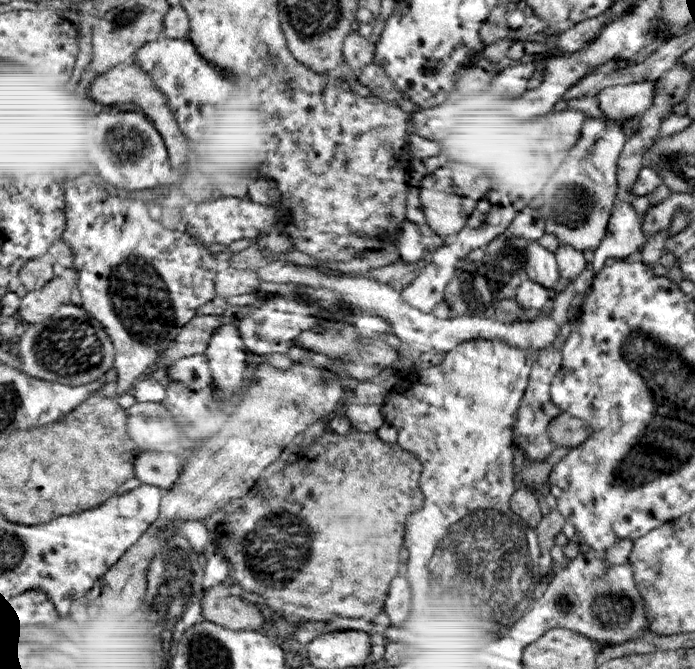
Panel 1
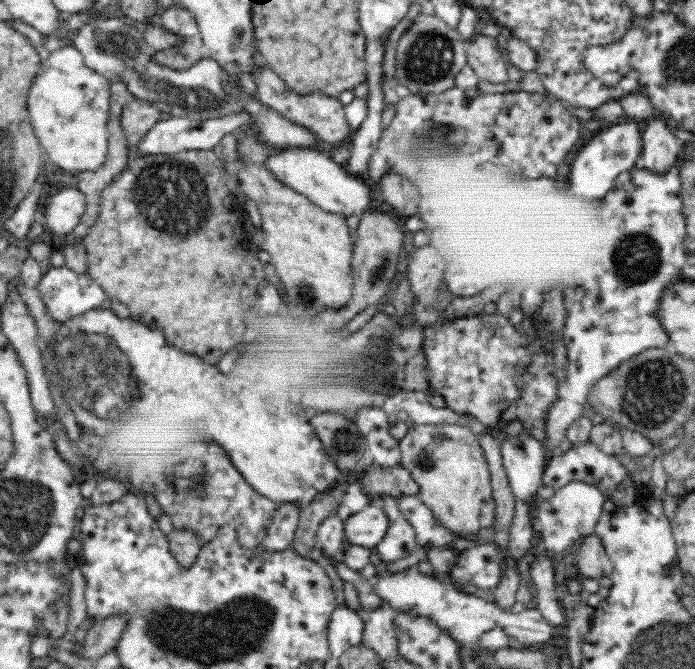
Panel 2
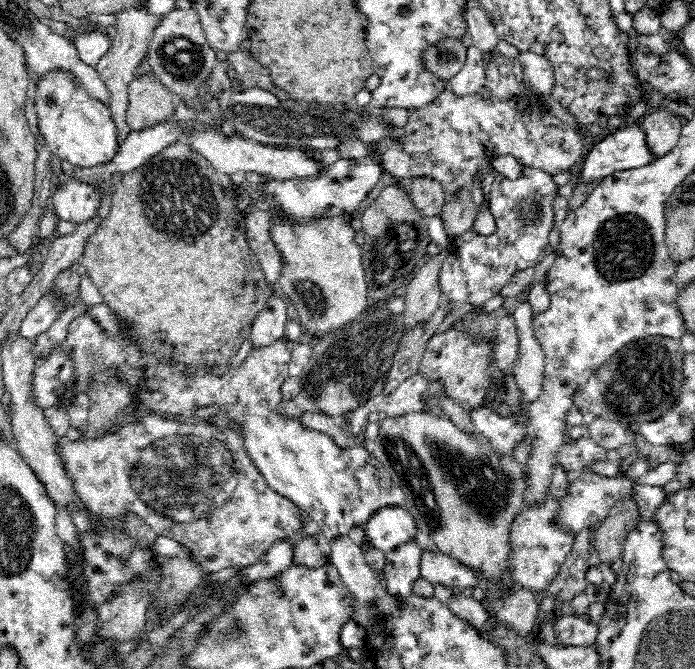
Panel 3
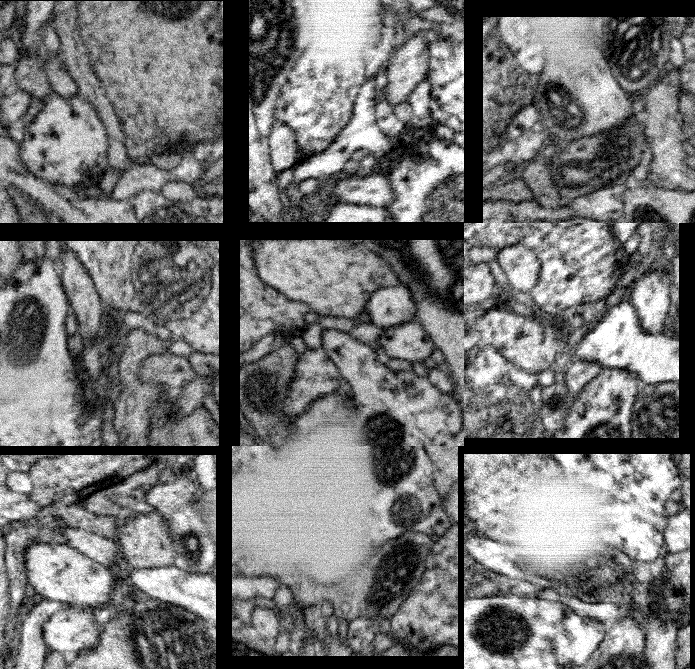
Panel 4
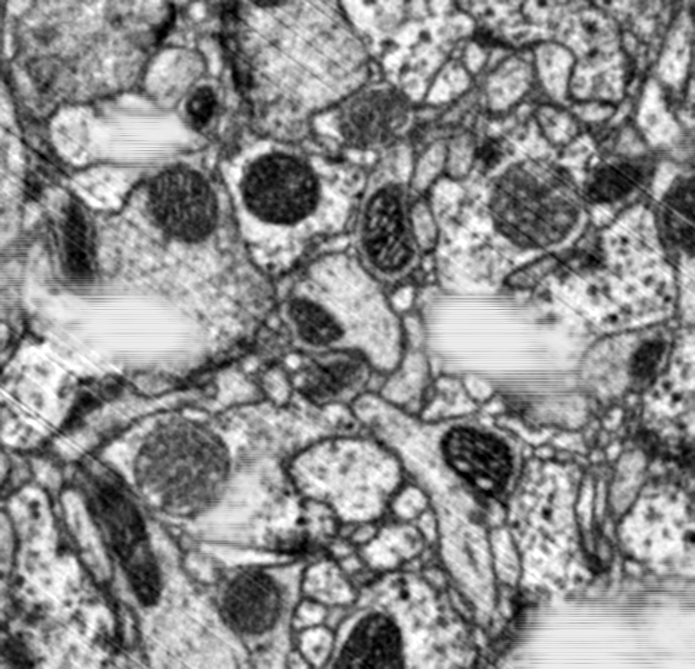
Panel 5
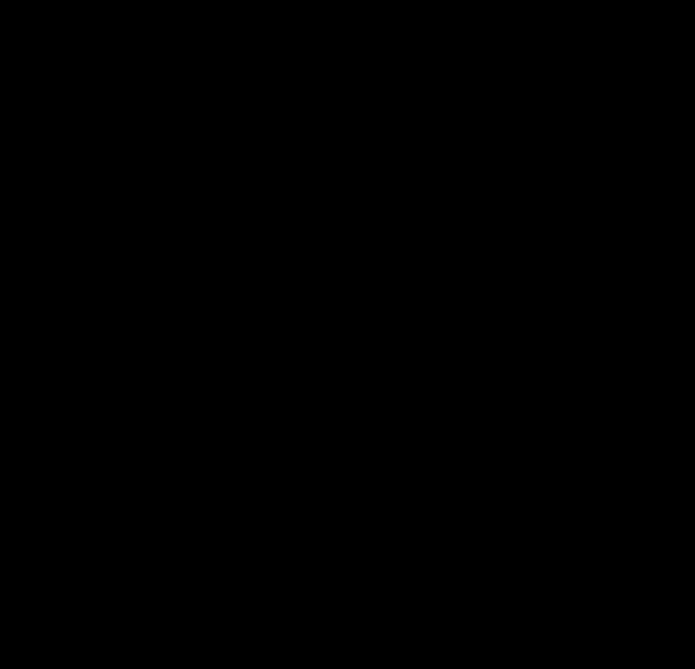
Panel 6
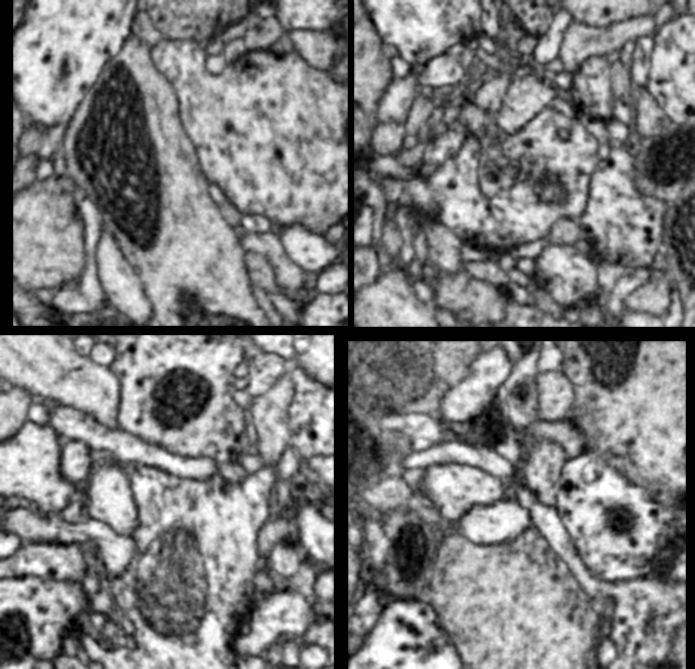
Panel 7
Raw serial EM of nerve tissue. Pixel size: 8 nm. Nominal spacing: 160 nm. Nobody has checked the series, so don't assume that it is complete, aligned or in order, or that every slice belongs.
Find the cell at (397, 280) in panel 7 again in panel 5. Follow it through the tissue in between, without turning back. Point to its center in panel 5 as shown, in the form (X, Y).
(337, 305)

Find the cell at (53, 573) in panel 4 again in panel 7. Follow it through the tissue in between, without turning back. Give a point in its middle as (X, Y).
(456, 489)

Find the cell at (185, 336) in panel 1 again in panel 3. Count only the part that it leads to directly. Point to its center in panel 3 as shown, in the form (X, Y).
(429, 196)

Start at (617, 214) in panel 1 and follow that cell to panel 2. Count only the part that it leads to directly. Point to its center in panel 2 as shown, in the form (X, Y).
(346, 627)

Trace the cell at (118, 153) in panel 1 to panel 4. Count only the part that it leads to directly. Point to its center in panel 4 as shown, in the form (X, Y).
(616, 339)

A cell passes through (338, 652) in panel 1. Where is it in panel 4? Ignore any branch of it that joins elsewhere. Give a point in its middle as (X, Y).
(76, 628)

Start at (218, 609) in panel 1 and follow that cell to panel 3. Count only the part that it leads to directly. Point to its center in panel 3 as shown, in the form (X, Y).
(152, 103)

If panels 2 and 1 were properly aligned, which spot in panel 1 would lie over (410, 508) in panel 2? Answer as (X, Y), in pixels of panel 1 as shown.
(505, 218)

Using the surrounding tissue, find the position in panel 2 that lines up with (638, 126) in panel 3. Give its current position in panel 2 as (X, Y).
(643, 112)

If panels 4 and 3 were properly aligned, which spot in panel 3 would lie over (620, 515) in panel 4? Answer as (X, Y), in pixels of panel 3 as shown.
(408, 66)

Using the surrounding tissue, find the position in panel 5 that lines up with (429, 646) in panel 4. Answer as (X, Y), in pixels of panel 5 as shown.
(680, 456)

